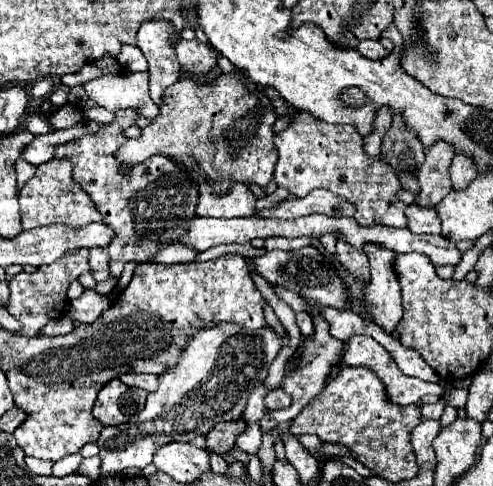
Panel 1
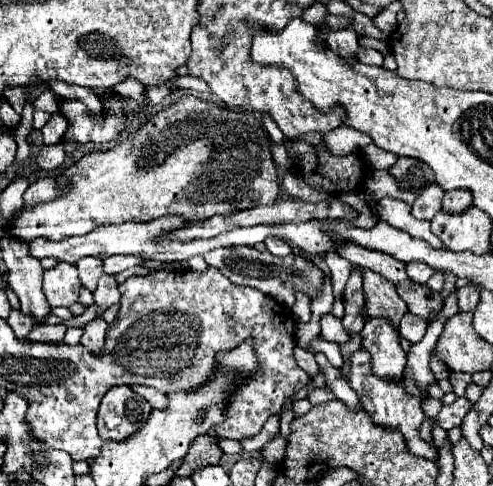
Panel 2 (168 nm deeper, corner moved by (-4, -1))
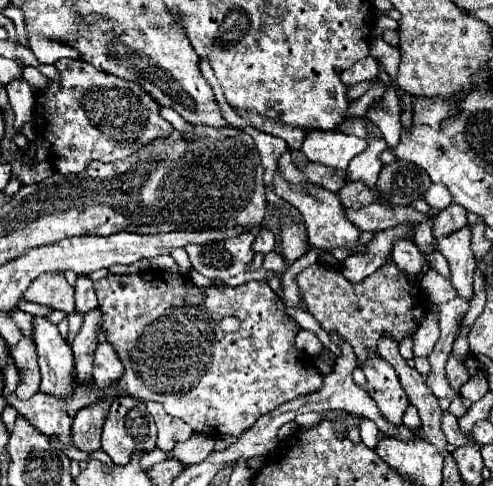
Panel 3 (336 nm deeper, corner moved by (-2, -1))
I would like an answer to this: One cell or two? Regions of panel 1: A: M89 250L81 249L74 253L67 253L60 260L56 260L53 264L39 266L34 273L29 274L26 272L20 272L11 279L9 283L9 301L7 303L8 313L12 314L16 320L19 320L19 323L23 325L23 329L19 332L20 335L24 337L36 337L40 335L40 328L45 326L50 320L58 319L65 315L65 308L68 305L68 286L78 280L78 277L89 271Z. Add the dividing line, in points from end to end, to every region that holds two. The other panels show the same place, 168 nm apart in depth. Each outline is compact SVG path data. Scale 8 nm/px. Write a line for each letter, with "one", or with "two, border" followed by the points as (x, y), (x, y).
A: one

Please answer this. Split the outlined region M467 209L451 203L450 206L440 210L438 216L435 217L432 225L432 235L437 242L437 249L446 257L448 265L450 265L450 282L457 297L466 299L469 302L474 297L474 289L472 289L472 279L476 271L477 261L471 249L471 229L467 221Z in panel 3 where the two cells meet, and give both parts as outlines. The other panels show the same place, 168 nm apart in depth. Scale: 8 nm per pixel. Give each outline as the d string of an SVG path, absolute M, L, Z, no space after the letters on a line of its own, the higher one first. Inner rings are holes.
M451 203L450 206L440 210L432 225L434 239L445 238L446 235L451 235L455 231L469 226L466 213L467 209L456 203Z
M470 226L463 227L462 230L455 231L445 238L435 239L437 249L446 257L450 265L450 282L457 297L466 299L469 302L474 297L472 289L472 279L476 271L477 261L471 249L471 229Z

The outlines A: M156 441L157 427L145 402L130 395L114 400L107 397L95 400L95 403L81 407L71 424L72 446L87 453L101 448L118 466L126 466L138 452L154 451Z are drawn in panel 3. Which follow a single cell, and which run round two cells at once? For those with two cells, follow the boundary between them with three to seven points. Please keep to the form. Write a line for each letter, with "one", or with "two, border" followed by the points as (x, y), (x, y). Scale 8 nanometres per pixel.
A: two, border (110, 400), (107, 416), (100, 435), (101, 447)

